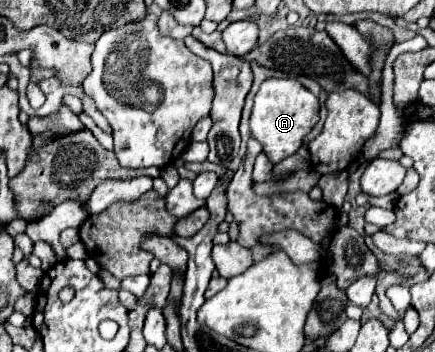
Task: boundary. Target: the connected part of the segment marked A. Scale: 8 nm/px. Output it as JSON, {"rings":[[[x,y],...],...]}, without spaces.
{"rings":[[[269,78],[261,84],[253,104],[251,134],[263,144],[263,152],[273,164],[295,154],[303,146],[303,138],[313,130],[317,122],[319,122],[319,100],[301,82],[291,78],[285,80]]]}

